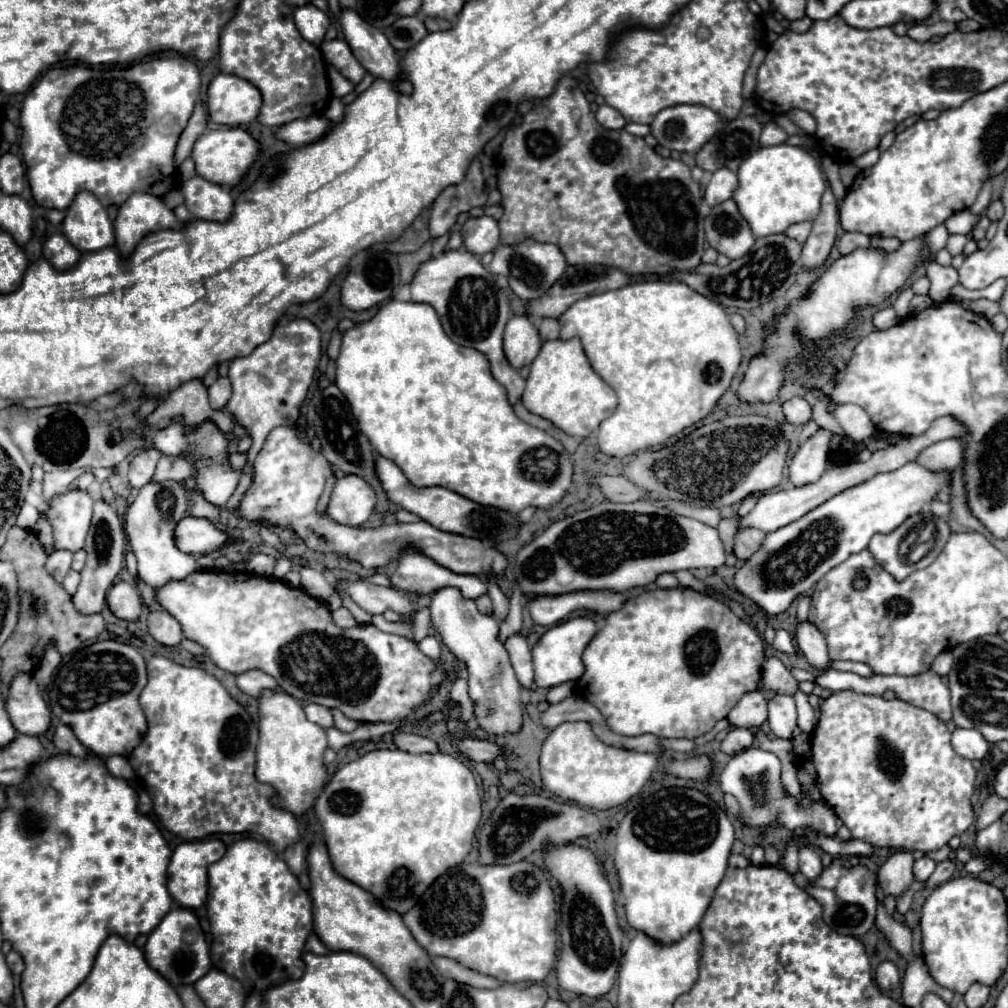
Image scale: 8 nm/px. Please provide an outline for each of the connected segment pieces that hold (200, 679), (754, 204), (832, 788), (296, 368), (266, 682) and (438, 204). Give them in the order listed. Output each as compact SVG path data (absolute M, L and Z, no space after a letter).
M158 655L150 657L146 667L148 683L140 693L140 707L148 719L148 733L130 753L130 765L152 797L154 817L160 825L186 841L204 839L214 833L250 831L264 837L278 853L300 841L298 819L292 813L274 807L270 803L272 787L258 783L254 777L258 727L248 711L228 695L214 675L208 675L200 667L184 667Z
M788 143L760 147L738 169L738 187L732 193L740 213L748 221L754 237L784 233L790 225L812 221L820 213L820 199L826 189L824 171L806 149Z
M838 691L832 693L828 699L824 699L820 703L820 719L818 725L812 733L812 761L816 765L816 785L820 789L822 799L834 809L834 813L842 819L842 823L852 831L854 839L862 839L866 843L870 843L872 847L892 847L892 849L910 849L910 851L936 851L940 847L944 847L954 835L962 835L974 821L974 809L970 803L970 797L974 793L974 779L976 779L976 769L972 767L972 763L960 755L956 755L956 751L950 745L950 731L946 729L946 725L934 715L928 713L926 709L908 705L906 701L900 699L884 699L878 695L860 695L854 691Z
M294 319L286 325L278 325L274 335L258 345L250 355L238 357L228 367L228 379L232 383L232 397L226 405L228 413L252 435L250 459L262 449L266 435L278 427L292 427L298 421L298 411L314 381L314 371L320 359L320 331L306 319Z
M248 671L248 673L242 673L236 677L236 683L238 687L250 695L250 697L260 697L260 693L264 689L278 689L278 683L274 677L262 673L262 671Z
M472 161L466 179L460 185L446 187L438 199L432 205L430 211L430 237L440 237L450 231L450 227L456 223L458 213L470 211L472 207L482 207L486 203L488 195L484 189L484 177L480 161Z

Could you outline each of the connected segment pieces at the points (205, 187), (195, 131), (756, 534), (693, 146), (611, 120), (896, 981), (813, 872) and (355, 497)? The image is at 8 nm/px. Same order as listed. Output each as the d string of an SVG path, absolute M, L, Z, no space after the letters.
M192 177L182 185L184 205L196 219L206 221L226 221L234 199L230 193L216 183L206 181L204 177Z
M198 103L198 105L194 107L194 113L192 113L186 129L184 129L182 135L180 135L178 145L176 145L176 153L174 153L176 167L190 155L196 139L204 133L204 129L206 129L206 107L204 107L204 103Z
M738 525L736 533L734 533L734 555L738 559L748 559L762 543L764 533L760 533L760 529L744 529Z
M674 105L662 109L654 117L650 123L650 133L658 145L694 155L722 125L724 121L708 107Z
M600 105L600 107L598 107L596 119L598 119L600 125L604 125L606 129L622 129L622 127L626 125L624 117L622 117L616 109L612 109L612 107L608 107L608 105Z
M884 961L878 965L876 969L876 983L880 985L880 989L884 991L890 991L890 989L896 989L900 985L900 973L898 973L898 967L890 961Z
M812 847L800 849L800 873L804 873L808 879L816 879L822 871L820 855Z
M358 475L340 477L328 501L328 515L350 527L364 525L376 507L376 491Z

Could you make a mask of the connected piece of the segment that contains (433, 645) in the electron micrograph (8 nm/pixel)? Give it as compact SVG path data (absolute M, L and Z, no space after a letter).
M426 636L418 645L419 649L434 661L441 660L441 642L435 636Z

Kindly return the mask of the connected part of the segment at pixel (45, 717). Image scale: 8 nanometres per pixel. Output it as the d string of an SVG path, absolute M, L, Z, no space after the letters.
M18 673L12 679L6 711L18 733L42 735L50 725L50 709L32 673Z

